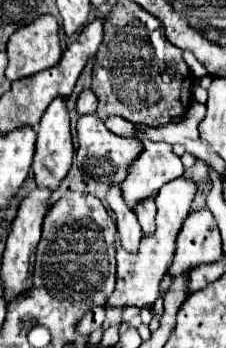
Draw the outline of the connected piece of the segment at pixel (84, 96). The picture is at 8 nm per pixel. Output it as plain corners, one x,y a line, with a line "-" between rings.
83,91
77,99
77,111
79,115
87,115
87,113
97,113
97,97
93,91

